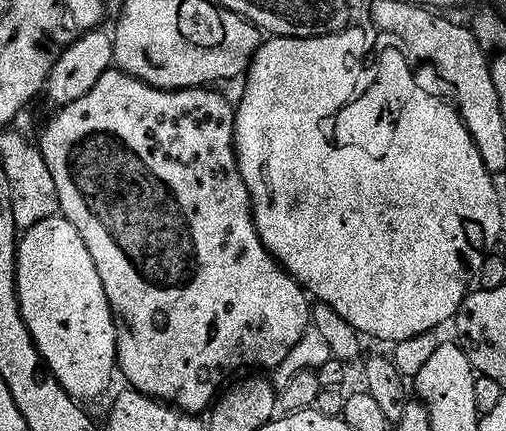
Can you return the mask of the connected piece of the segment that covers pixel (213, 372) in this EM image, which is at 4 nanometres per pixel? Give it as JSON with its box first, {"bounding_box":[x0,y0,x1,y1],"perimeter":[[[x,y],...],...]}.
{"bounding_box":[40,70,312,414],"perimeter":[[[111,70],[92,86],[92,90],[88,90],[88,94],[84,94],[84,98],[80,98],[80,102],[72,102],[72,106],[55,111],[53,115],[40,139],[42,157],[48,162],[48,170],[52,170],[56,194],[60,194],[61,215],[72,222],[80,238],[84,238],[84,246],[88,246],[88,254],[92,254],[92,262],[96,262],[96,274],[100,274],[110,307],[115,317],[124,322],[118,337],[118,368],[121,375],[122,372],[126,375],[126,384],[185,413],[202,414],[215,403],[219,395],[218,379],[225,372],[238,372],[241,368],[277,370],[311,327],[312,300],[306,289],[298,285],[270,255],[254,225],[254,207],[234,152],[235,105],[229,104],[218,90],[210,86],[165,92],[132,78],[127,72]]]}

